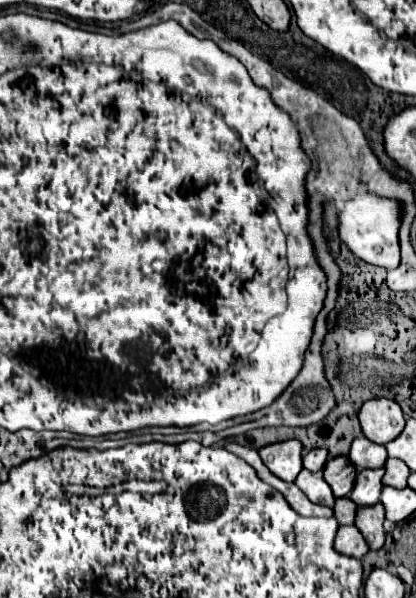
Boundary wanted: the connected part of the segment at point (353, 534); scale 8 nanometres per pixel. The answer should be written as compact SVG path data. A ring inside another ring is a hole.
M352 524L352 526L340 526L338 528L338 534L336 534L336 540L334 540L334 546L342 552L342 554L348 554L348 556L358 556L358 558L364 558L368 554L368 544L362 536L362 532Z

